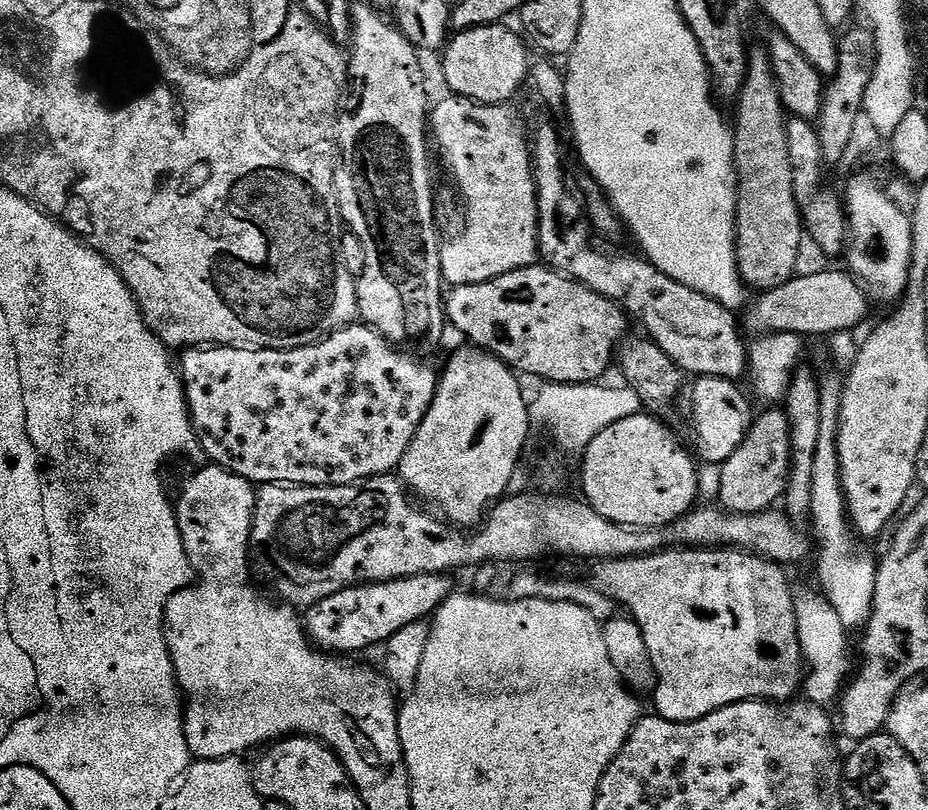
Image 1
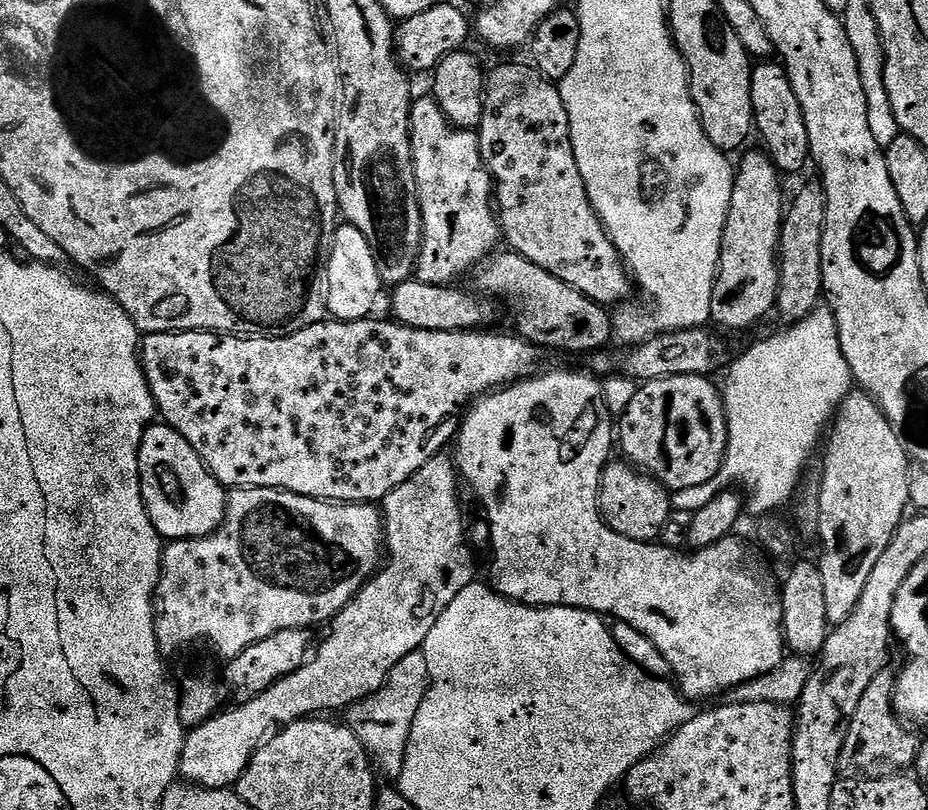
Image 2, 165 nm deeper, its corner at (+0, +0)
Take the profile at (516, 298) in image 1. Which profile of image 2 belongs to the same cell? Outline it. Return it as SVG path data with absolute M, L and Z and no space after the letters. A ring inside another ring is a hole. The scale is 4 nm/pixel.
M413 278L405 284L395 285L391 292L393 312L391 315L395 323L404 324L407 328L431 332L470 332L487 329L496 320L497 305L491 299L459 292L456 286L424 284L421 280Z

